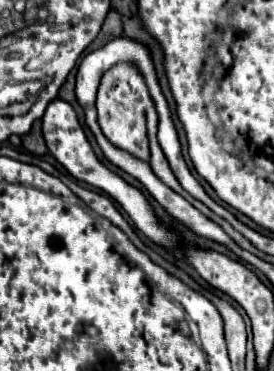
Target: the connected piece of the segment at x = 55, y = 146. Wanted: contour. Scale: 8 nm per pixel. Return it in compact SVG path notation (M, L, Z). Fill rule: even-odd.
M56 98L56 100L48 106L46 116L42 118L42 132L44 132L44 140L46 140L46 144L48 144L50 154L68 170L70 176L74 176L76 180L86 182L86 184L90 184L90 186L94 186L94 188L100 188L100 190L104 190L110 198L114 198L114 200L128 212L128 216L134 220L134 224L138 226L138 230L140 230L146 238L150 238L152 242L164 244L166 248L176 246L178 236L176 236L174 232L166 230L164 226L160 226L160 222L158 222L158 218L154 216L152 206L146 202L144 194L142 194L138 188L126 184L118 174L110 172L110 170L96 158L96 154L94 154L92 146L88 144L86 134L84 134L80 122L78 122L78 118L76 118L76 112L74 112L74 108L72 108L68 102Z

